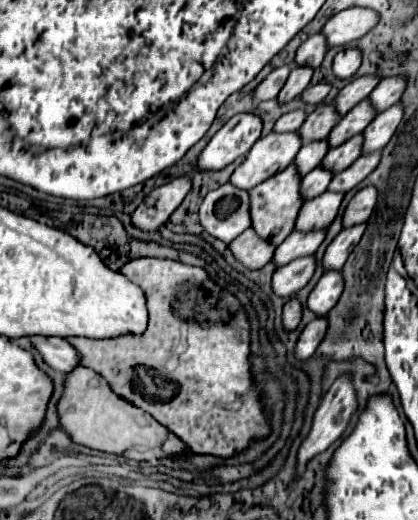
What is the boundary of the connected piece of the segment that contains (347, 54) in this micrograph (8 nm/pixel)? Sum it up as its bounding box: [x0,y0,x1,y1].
[332,49,362,79]

